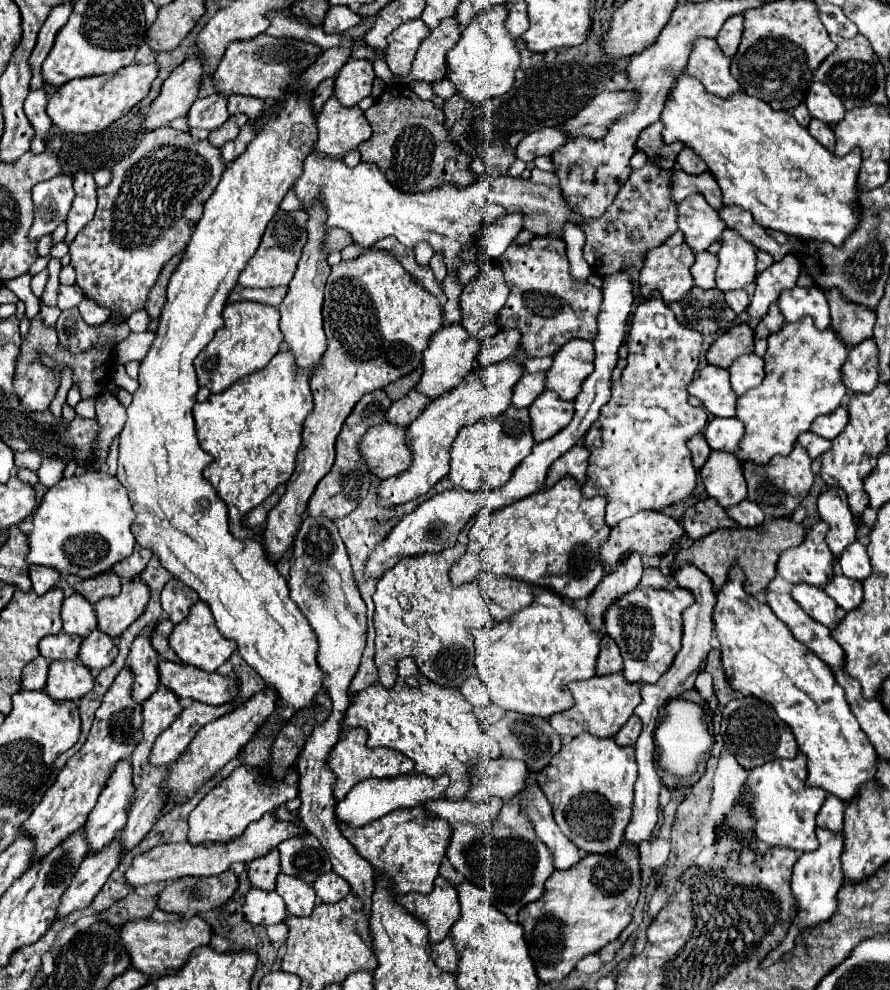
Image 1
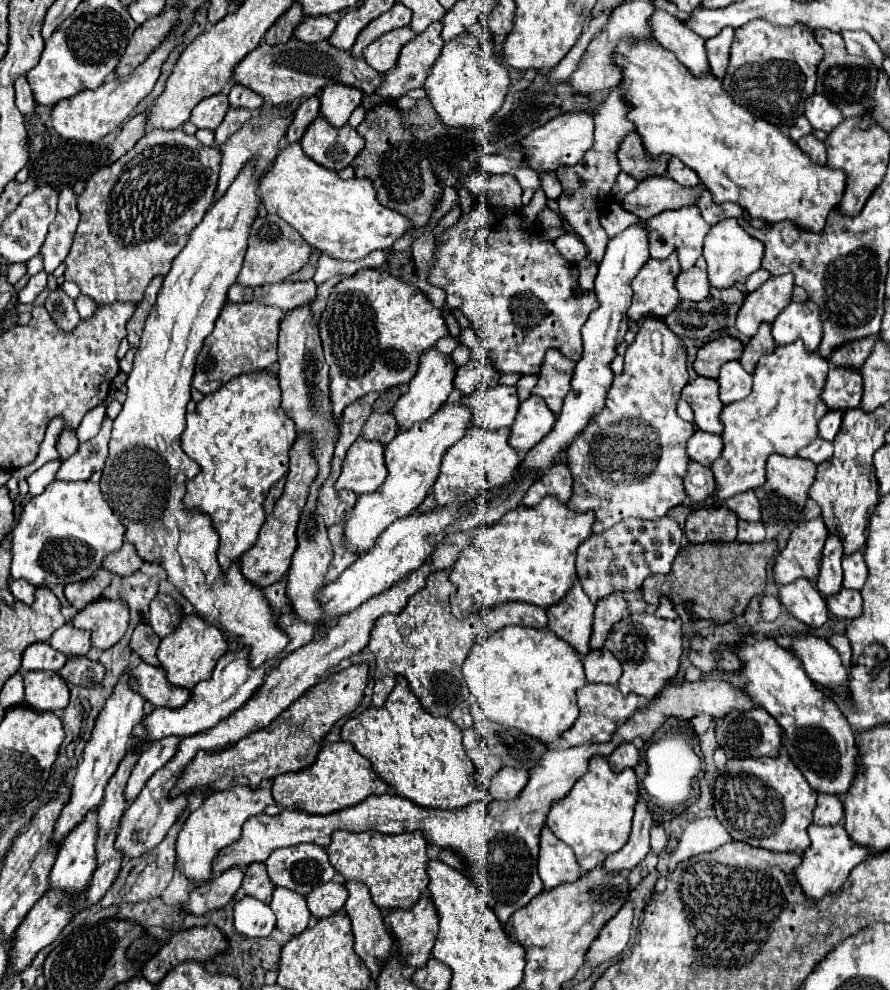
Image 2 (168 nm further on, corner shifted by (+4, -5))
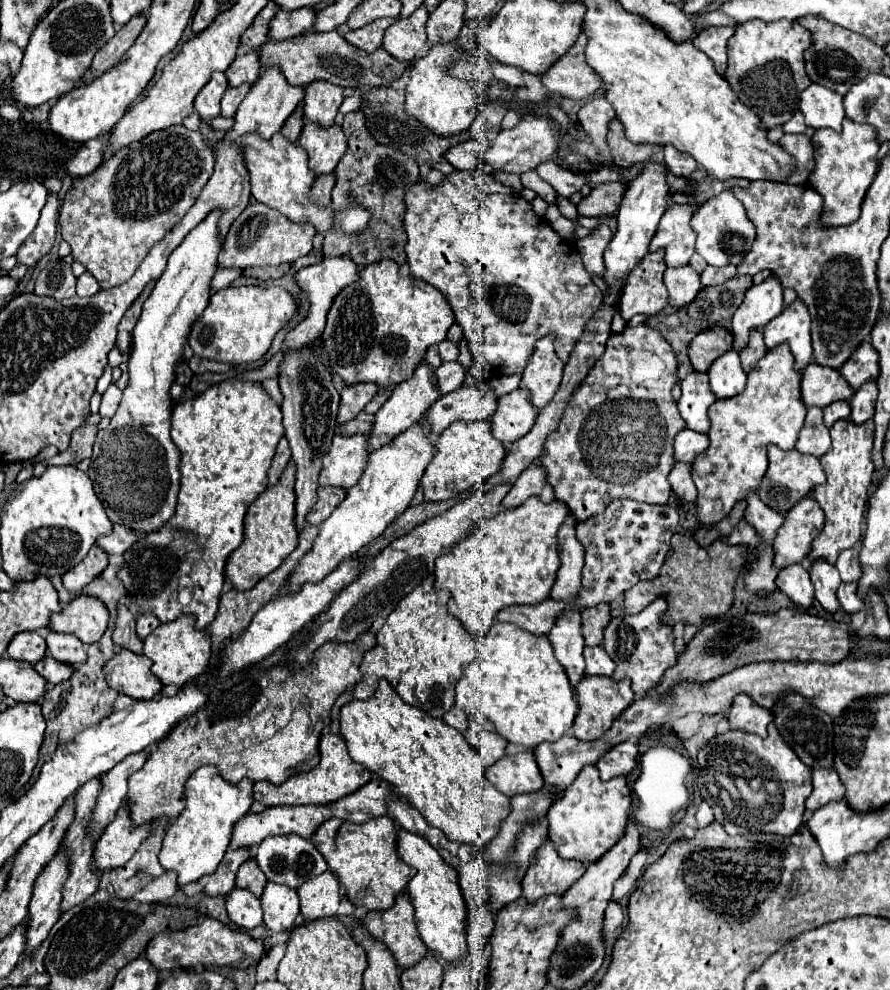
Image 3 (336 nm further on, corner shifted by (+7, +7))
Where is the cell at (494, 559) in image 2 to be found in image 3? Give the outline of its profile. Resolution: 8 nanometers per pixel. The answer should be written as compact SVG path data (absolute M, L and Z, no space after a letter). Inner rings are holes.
M529 498L525 504L503 510L483 522L473 534L461 540L449 554L435 562L435 588L449 590L449 614L473 636L485 636L499 610L513 604L539 604L549 592L559 570L557 532L569 508L563 502L541 502Z

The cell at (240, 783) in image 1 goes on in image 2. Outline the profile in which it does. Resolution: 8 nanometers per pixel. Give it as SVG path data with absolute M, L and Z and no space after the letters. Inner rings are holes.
M244 784L232 786L230 790L222 790L222 792L214 792L210 794L204 804L190 812L188 820L184 822L178 840L176 840L176 868L190 880L202 880L208 882L210 880L210 868L212 868L212 860L216 856L216 852L232 842L236 842L240 838L242 832L242 824L256 816L262 814L266 810L266 806L276 804L272 802L272 792L264 790L264 788L250 788Z

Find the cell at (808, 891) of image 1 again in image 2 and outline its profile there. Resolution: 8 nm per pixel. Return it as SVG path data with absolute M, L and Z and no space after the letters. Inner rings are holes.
M812 824L812 826L808 826L808 836L810 836L812 844L802 854L802 862L794 870L794 876L796 876L798 886L802 886L804 894L816 902L830 892L838 892L840 886L844 884L844 880L848 878L850 870L854 866L858 866L868 856L868 850L864 846L856 846L848 838L842 824L838 824L838 826L816 826L816 824Z

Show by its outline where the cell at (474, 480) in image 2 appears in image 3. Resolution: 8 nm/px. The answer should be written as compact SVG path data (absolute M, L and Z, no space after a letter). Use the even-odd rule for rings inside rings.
M453 422L443 434L439 434L435 448L437 452L421 478L423 496L427 502L449 500L473 490L477 484L497 474L505 458L503 444L493 438L489 422Z

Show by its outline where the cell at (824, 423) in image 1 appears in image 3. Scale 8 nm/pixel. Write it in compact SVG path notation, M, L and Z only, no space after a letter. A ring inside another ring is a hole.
M833 402L829 404L823 412L825 412L825 426L831 428L837 420L847 420L849 418L849 402Z

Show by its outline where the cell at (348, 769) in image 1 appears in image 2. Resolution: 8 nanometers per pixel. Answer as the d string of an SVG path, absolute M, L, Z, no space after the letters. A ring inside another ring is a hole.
M328 742L318 752L318 758L312 766L282 774L274 778L274 800L284 808L300 808L308 814L330 814L354 806L368 796L382 796L390 790L390 786L376 774L376 770L366 762L362 754L356 752L352 742Z

